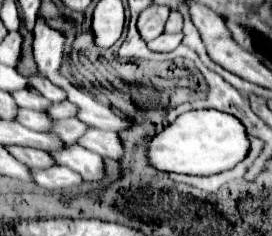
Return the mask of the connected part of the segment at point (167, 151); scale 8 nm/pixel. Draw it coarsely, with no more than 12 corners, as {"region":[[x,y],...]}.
{"region":[[190,110],[150,140],[158,170],[210,176],[250,152],[246,126]]}

